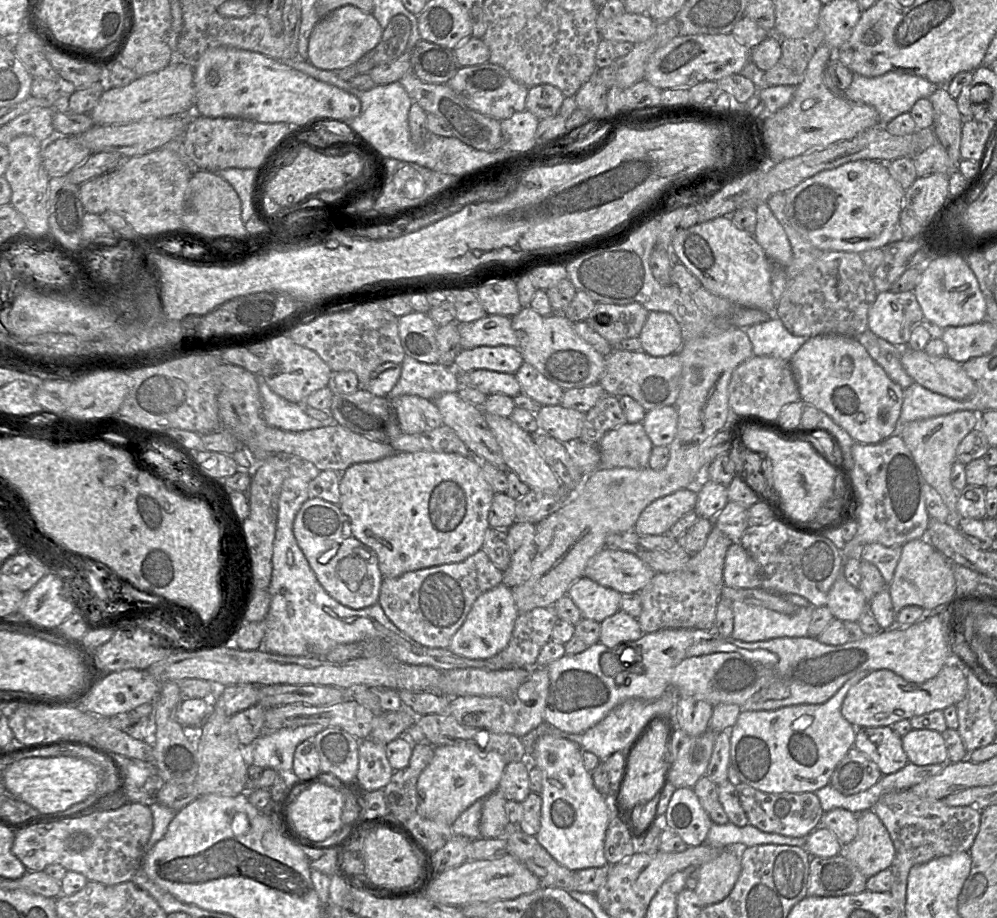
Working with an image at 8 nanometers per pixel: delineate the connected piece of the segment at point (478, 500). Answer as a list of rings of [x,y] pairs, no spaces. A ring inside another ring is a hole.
[[[428,451],[395,452],[380,460],[353,464],[340,474],[339,491],[339,507],[349,520],[350,533],[376,553],[383,578],[460,562],[481,550],[495,494],[477,458]]]

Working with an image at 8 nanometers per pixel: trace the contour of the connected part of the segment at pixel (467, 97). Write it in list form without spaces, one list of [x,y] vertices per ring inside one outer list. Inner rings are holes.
[[[490,62],[460,67],[446,85],[457,93],[469,108],[498,121],[508,119],[514,113],[526,111],[528,87],[515,81],[501,66]]]

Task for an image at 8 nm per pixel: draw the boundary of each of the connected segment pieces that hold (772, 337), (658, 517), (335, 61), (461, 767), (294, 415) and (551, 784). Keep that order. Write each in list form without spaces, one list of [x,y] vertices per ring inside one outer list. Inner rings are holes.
[[[773,316],[766,322],[745,329],[754,356],[771,356],[789,361],[808,338],[791,334],[781,319]]]
[[[697,484],[651,502],[639,515],[634,530],[643,535],[667,534],[686,513],[696,507]]]
[[[352,5],[333,10],[312,29],[307,60],[322,70],[337,70],[354,65],[380,42],[383,29],[371,13]]]
[[[433,746],[431,762],[421,772],[417,781],[417,814],[452,825],[458,816],[478,799],[484,799],[498,790],[508,761],[498,752],[476,751],[466,746]]]
[[[257,376],[262,399],[262,417],[268,426],[283,431],[301,432],[332,425],[334,419],[317,420],[307,415],[302,404],[290,402],[274,393],[261,376]]]
[[[543,733],[535,742],[527,761],[542,772],[542,807],[540,829],[536,834],[539,844],[562,866],[571,871],[608,865],[604,855],[605,835],[612,816],[611,799],[603,796],[595,787],[592,773],[587,771],[582,759],[581,747],[568,739],[551,733]]]

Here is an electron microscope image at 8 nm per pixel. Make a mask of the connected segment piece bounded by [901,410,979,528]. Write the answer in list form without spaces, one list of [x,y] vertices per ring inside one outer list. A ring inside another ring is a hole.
[[[960,410],[947,415],[911,421],[901,431],[901,437],[912,453],[924,480],[939,493],[951,514],[950,523],[946,524],[957,528],[958,521],[961,519],[957,511],[959,492],[951,483],[951,470],[956,461],[958,445],[971,430],[978,427],[978,424],[978,413]]]

